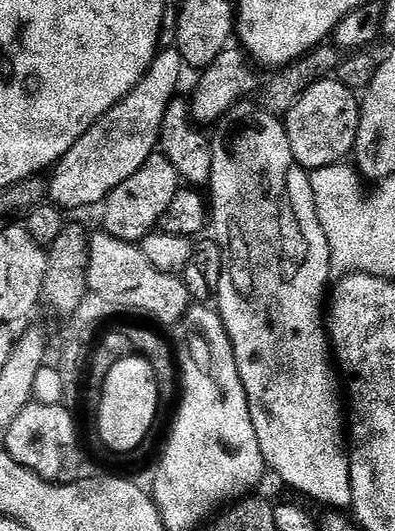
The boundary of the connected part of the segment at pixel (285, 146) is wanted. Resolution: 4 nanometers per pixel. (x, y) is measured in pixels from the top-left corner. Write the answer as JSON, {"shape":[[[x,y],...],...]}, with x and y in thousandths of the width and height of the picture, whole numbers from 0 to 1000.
{"shape":[[[605,192],[575,218],[552,228],[537,249],[537,335],[527,348],[527,384],[537,394],[537,444],[552,454],[567,478],[567,508],[547,552],[547,586],[559,595],[577,621],[577,637],[587,644],[597,689],[608,697],[608,712],[618,719],[618,734],[633,753],[638,802],[648,802],[648,825],[658,825],[658,847],[668,855],[681,887],[696,889],[729,917],[747,919],[749,925],[767,927],[770,932],[787,934],[815,949],[828,949],[828,959],[876,960],[891,951],[891,915],[881,829],[871,819],[871,746],[861,736],[858,702],[841,684],[841,657],[830,638],[830,620],[820,608],[820,574],[830,565],[830,537],[841,527],[830,448],[800,403],[785,324],[762,316],[742,296],[722,232],[651,194],[643,194],[646,198],[623,194],[633,192]]]}

